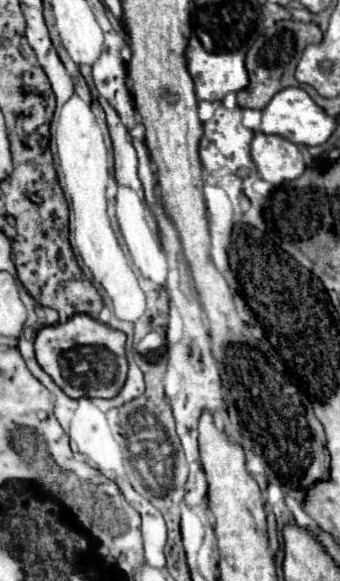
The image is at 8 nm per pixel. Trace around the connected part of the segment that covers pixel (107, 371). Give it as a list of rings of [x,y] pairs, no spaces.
[[[75,314],[65,324],[43,328],[35,338],[39,366],[69,398],[115,398],[127,380],[125,334],[87,314]]]

